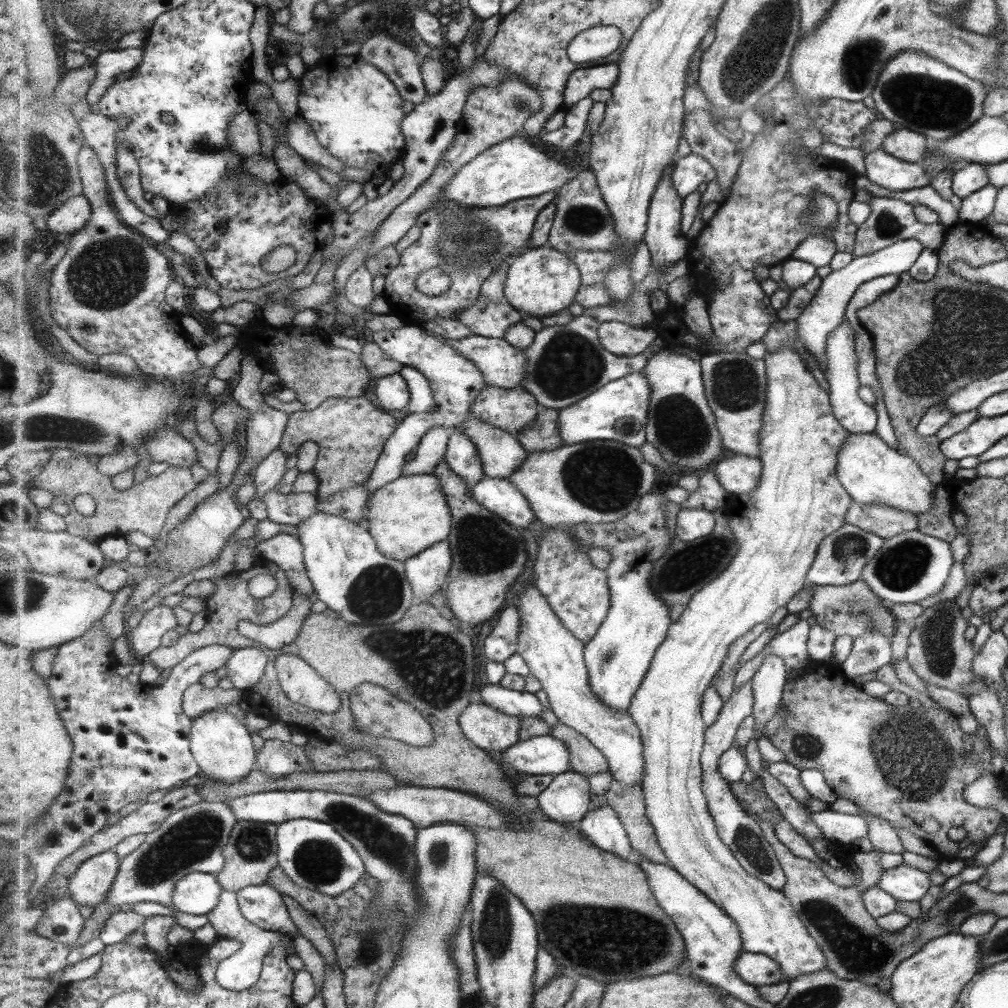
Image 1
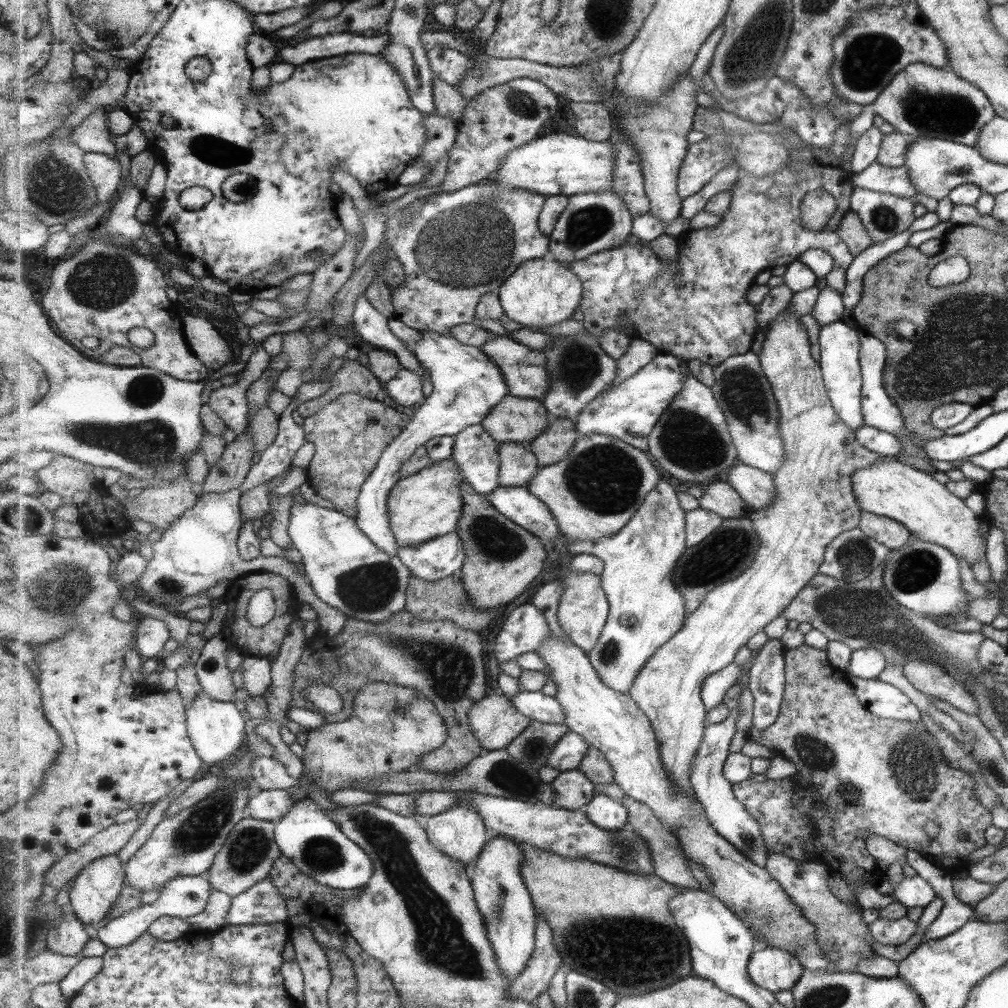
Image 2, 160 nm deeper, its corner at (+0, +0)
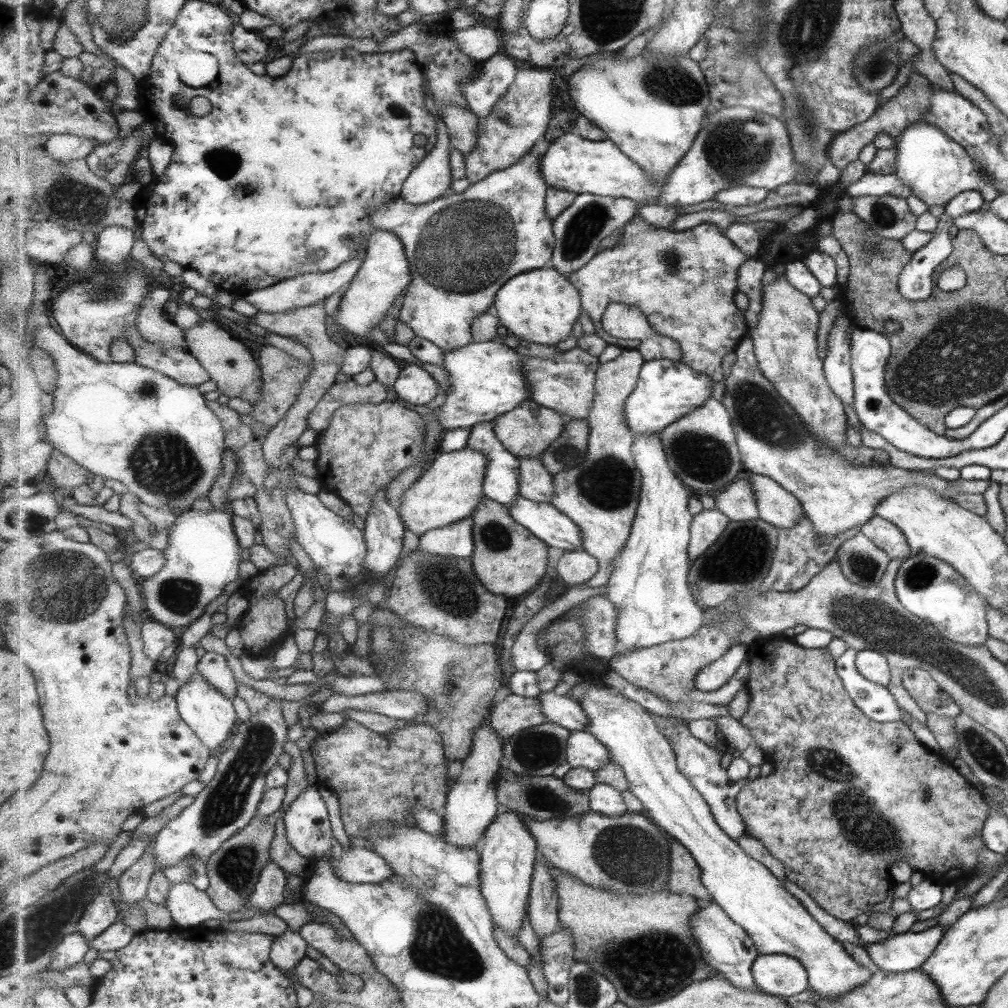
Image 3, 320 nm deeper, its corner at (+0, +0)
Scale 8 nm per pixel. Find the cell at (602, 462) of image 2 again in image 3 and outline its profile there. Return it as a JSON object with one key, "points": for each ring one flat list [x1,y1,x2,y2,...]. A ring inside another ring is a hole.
{"points":[[625,349,619,358,603,363,599,367,596,399,588,419,591,432,590,452,588,452,587,460,577,468,554,475,556,495,552,504,581,527,584,534,583,550,599,561,599,572,589,582,580,585,597,588,609,584,616,569,615,561,625,551,630,533,634,530,634,522,641,500,642,476,632,451,636,436,630,424,627,423,627,418,625,418,625,405,627,405,630,396,637,390,640,372,645,363,646,360,643,354,639,353,639,350]]}

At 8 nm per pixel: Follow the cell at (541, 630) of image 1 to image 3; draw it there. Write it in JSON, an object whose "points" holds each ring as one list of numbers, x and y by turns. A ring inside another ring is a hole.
{"points":[[601,676,587,678,589,690,586,697,579,701,590,714,590,726,587,731,607,745,613,763,619,764,625,770,629,780,629,791,643,804,644,813,691,851,702,868,703,884,713,896,714,902,720,904,728,915,749,933,760,954,785,954,800,960,808,970,810,990,814,990,818,998,836,998,869,980,872,973,855,962,843,949,842,943,825,933,815,917,801,901,787,891,783,882,771,872,771,869,751,858,743,851,738,841,733,840,721,829,710,804,678,768,678,758,674,749,669,739,659,730,652,713,638,702,621,694,611,694,606,688,602,688,605,684]]}

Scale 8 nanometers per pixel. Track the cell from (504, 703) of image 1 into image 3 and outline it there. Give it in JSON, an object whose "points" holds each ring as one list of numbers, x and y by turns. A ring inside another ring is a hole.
{"points":[[554,691,542,693,539,698,549,723,563,726,570,731,588,730,590,714,577,699,555,694]]}

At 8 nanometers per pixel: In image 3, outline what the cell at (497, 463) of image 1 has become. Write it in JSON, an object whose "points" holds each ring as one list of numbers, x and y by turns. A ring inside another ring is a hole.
{"points":[[520,458,521,496,537,502,552,503,556,495,554,474,541,458]]}

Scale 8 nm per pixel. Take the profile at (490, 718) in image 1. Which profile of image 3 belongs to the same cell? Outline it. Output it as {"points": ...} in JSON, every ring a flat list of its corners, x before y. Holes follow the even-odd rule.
{"points":[[512,693,493,705,489,719,504,740,522,730,548,722,548,716,543,712,542,700,539,697,531,698]]}

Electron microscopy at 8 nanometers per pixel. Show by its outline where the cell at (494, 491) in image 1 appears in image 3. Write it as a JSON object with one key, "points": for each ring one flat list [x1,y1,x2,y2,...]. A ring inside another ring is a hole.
{"points":[[521,496,508,508,515,520,546,542,553,553,583,550,581,527,552,503]]}

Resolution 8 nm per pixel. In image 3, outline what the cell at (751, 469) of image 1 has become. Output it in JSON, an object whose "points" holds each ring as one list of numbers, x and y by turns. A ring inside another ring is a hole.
{"points":[[757,473,748,479,754,484,761,520,783,530,793,528,804,517,805,509,798,498,778,481]]}

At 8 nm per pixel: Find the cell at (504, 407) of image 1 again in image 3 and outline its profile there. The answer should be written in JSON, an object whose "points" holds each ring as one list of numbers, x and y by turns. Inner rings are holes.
{"points":[[531,399,521,407,515,408,515,411,495,418,492,423,504,447,519,458,541,458,562,436,567,425,563,415,551,410,551,408,544,408]]}

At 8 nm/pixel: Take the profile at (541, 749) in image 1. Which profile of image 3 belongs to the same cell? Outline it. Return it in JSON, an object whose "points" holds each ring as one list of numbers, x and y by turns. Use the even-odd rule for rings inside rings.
{"points":[[572,731,568,742,567,754,574,768,587,768,599,771,605,765,613,763,609,748,589,731]]}

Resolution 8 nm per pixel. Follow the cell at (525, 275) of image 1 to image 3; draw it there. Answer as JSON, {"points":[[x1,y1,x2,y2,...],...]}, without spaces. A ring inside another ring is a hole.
{"points":[[553,268,530,271,511,278,499,290,493,310,501,321,500,324,508,329,508,332,513,333,519,339,551,347,557,347,571,338,573,326,577,324,581,312,584,311,581,292,569,281,568,276]]}

